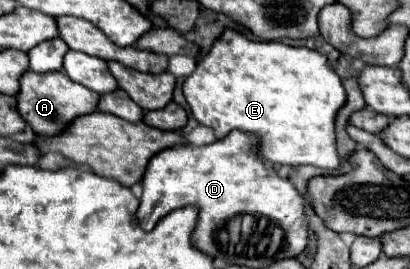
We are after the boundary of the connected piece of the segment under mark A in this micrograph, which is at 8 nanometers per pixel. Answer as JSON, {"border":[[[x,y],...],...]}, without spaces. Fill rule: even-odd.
{"border":[[[28,70],[20,80],[20,92],[16,100],[18,100],[18,110],[22,118],[32,126],[32,130],[38,136],[52,138],[62,134],[78,116],[98,110],[100,96],[96,92],[90,92],[88,88],[82,88],[82,84],[74,84],[64,72],[36,74]]]}

